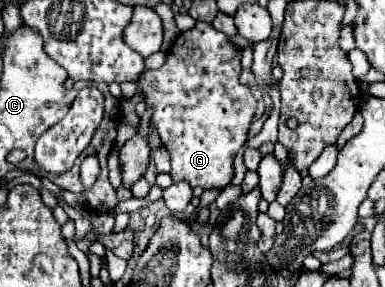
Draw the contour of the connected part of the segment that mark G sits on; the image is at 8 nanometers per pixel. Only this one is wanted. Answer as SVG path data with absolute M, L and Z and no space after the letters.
M197 22L193 30L177 36L171 46L165 64L159 70L145 70L139 78L139 88L145 94L147 106L153 108L151 122L157 126L163 146L171 154L171 178L173 182L189 182L191 188L201 186L205 190L225 188L233 174L233 160L241 146L247 142L247 132L255 116L257 100L253 92L239 84L241 74L241 50L235 48L225 34L215 30L207 22Z

